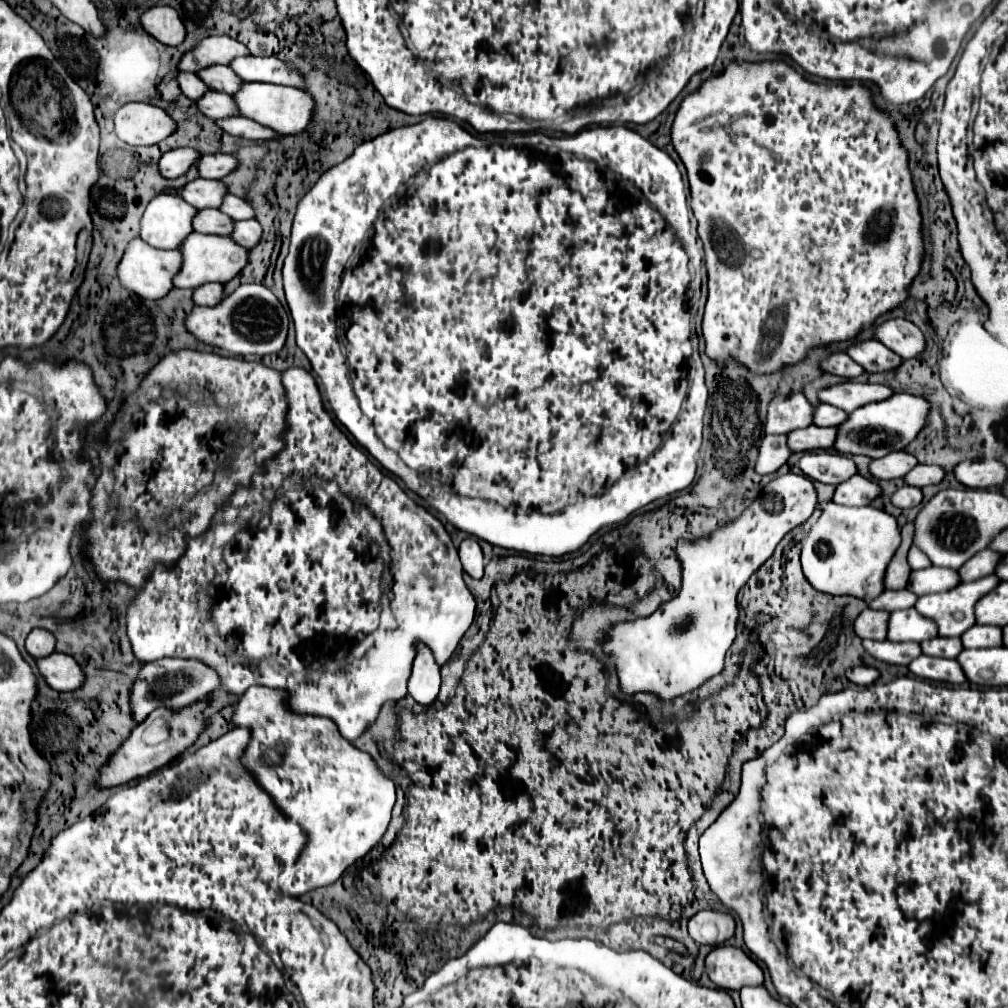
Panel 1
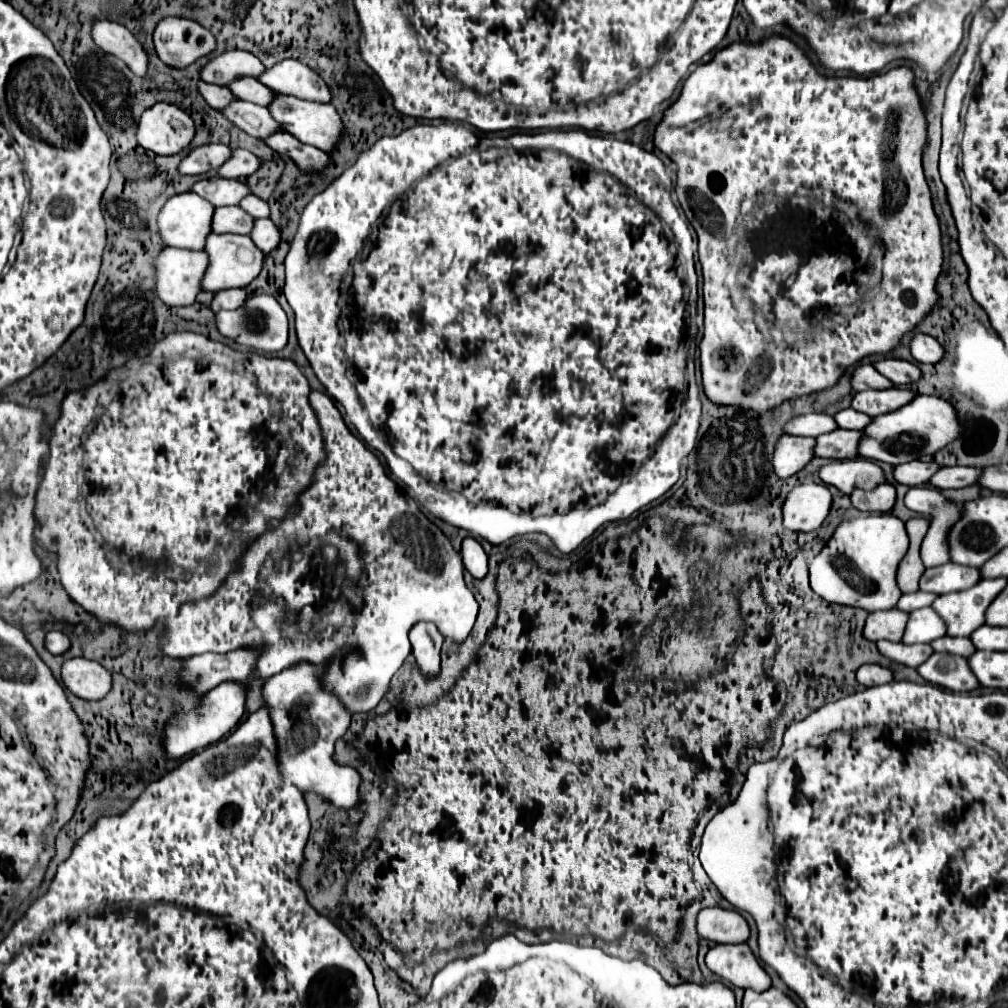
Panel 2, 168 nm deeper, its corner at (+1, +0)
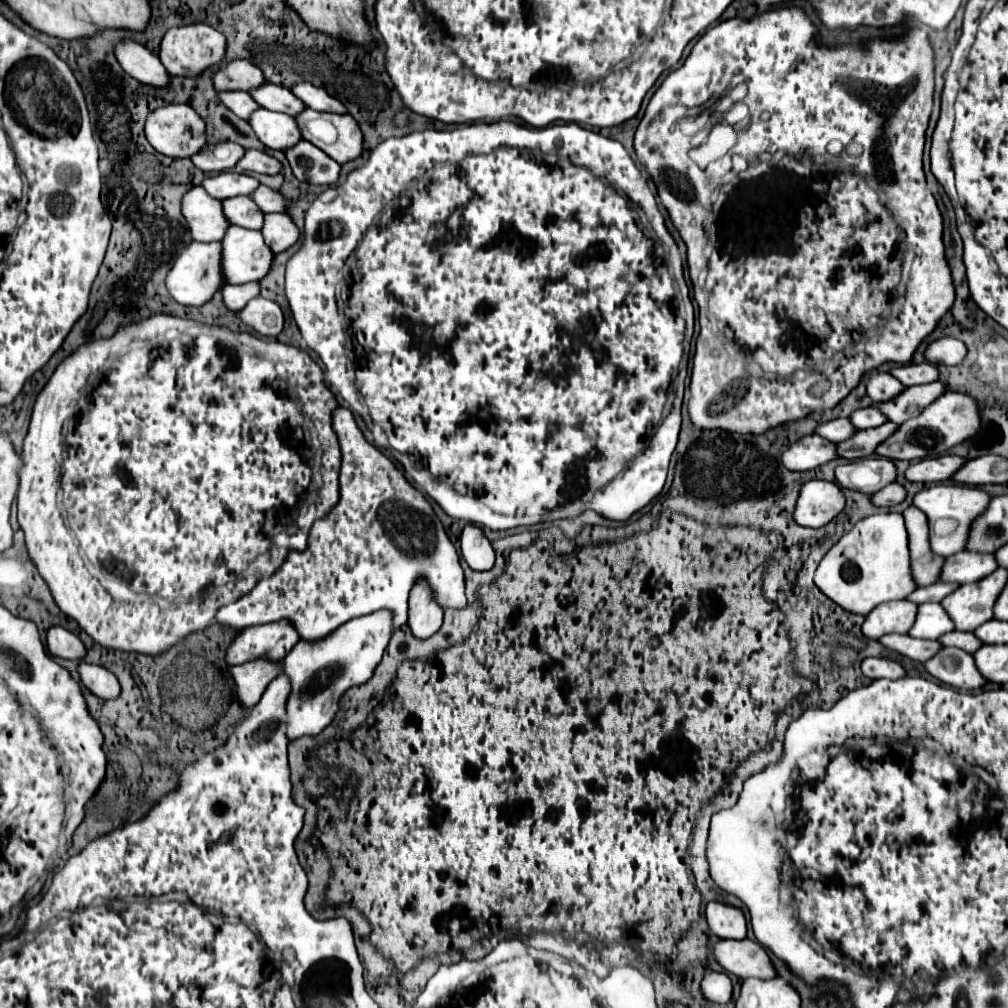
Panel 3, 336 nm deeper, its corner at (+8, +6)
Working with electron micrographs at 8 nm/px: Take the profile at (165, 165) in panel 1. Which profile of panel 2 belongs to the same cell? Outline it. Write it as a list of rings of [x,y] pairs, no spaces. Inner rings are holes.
[[[207,144],[193,148],[185,160],[179,164],[179,172],[183,174],[207,174],[211,170],[221,168],[231,158],[231,148],[225,144]]]

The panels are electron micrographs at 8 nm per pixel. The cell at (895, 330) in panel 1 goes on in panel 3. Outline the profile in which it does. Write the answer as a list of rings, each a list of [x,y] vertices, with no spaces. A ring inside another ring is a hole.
[[[946,336],[930,342],[924,350],[924,356],[930,364],[954,366],[954,364],[960,364],[962,358],[966,356],[966,346],[960,340]]]

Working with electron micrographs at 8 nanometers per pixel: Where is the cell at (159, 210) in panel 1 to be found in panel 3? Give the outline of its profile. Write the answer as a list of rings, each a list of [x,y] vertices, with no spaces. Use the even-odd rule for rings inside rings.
[[[194,186],[182,198],[182,214],[196,242],[222,240],[230,226],[222,214],[222,202],[208,196],[202,186]]]

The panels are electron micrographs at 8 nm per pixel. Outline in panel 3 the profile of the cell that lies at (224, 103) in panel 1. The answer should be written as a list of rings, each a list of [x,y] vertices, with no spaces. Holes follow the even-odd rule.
[[[258,108],[248,118],[258,140],[274,150],[286,150],[300,140],[300,130],[292,116]]]

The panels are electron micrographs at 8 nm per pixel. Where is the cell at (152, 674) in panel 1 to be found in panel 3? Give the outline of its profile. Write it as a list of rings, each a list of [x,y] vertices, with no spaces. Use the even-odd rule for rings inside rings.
[[[286,620],[244,628],[226,648],[226,662],[238,666],[258,658],[282,660],[298,642],[294,626]]]

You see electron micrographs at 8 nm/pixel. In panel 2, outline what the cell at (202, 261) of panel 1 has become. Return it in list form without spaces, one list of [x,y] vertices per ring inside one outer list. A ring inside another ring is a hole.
[[[211,234],[207,238],[205,252],[209,254],[209,268],[203,276],[203,290],[211,292],[249,286],[259,276],[265,258],[265,254],[255,246],[255,242],[249,236],[241,234]]]

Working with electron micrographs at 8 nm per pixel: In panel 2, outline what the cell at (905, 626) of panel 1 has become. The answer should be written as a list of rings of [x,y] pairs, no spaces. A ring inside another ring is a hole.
[[[921,608],[911,612],[907,622],[907,632],[903,636],[905,644],[917,644],[917,642],[933,642],[935,638],[941,638],[947,634],[947,626],[943,618],[933,608]]]

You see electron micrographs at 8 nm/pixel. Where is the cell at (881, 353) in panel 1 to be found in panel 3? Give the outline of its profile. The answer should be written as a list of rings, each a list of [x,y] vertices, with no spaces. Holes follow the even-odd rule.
[[[924,362],[924,364],[900,364],[900,366],[894,366],[890,368],[890,374],[894,378],[898,378],[904,386],[914,386],[914,384],[928,384],[928,382],[934,382],[938,380],[938,374],[936,374],[936,366]]]

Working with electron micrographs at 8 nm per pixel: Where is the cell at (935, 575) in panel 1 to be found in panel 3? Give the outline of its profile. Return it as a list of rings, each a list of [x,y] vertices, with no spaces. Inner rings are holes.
[[[962,550],[960,554],[952,554],[944,560],[940,580],[954,584],[968,584],[986,578],[996,570],[994,554],[978,554]]]

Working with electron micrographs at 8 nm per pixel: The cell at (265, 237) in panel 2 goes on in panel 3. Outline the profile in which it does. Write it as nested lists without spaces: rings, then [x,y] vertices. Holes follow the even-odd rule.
[[[280,212],[280,214],[264,214],[264,226],[262,226],[260,232],[264,236],[266,246],[274,254],[288,250],[300,236],[298,228],[294,226],[294,222],[284,212]]]

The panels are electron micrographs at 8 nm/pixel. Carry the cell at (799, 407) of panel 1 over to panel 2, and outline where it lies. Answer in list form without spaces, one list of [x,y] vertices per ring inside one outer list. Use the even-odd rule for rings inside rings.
[[[807,414],[807,416],[795,416],[787,422],[785,432],[795,436],[811,436],[817,438],[821,434],[829,434],[837,428],[837,422],[829,414]]]

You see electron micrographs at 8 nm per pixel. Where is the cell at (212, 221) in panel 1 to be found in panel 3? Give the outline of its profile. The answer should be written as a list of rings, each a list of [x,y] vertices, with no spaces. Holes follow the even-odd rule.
[[[236,196],[236,198],[226,198],[222,202],[224,216],[228,218],[230,224],[248,228],[248,230],[260,230],[262,228],[262,212],[260,208],[252,202],[250,196]]]

